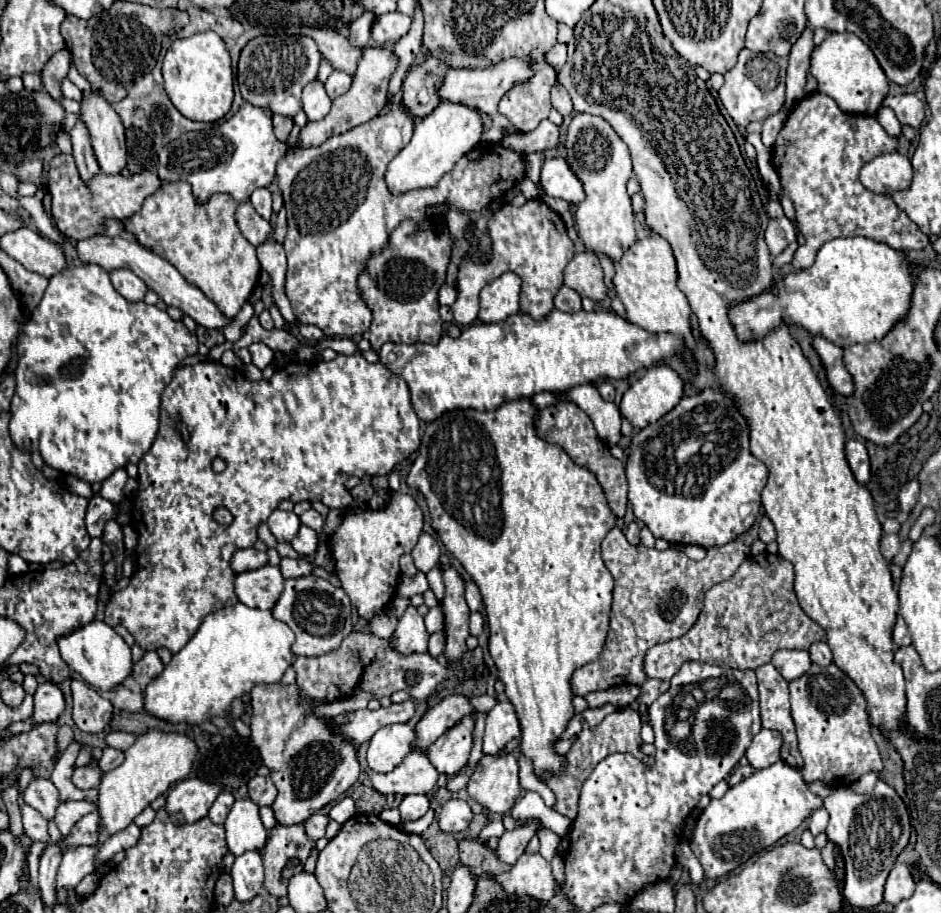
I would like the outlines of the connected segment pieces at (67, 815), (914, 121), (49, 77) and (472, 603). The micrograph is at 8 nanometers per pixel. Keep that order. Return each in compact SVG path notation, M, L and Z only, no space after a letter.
M67 800L59 806L59 818L55 818L55 824L59 826L61 834L69 834L71 826L75 826L75 822L79 818L83 818L85 814L95 810L95 802L89 800Z
M897 94L897 96L887 96L883 100L885 106L891 106L893 112L897 114L899 122L903 126L919 128L923 118L925 118L925 106L915 94Z
M67 48L59 50L51 62L47 62L47 66L43 68L41 72L41 78L43 78L43 88L49 92L51 98L55 100L61 100L63 94L61 94L61 80L67 78L67 72L69 72L69 66L71 66L71 52Z
M467 582L465 598L467 598L467 604L469 604L471 612L481 612L481 614L485 614L483 606L481 606L481 594L479 594L479 590L477 590L477 584L475 584L475 582Z

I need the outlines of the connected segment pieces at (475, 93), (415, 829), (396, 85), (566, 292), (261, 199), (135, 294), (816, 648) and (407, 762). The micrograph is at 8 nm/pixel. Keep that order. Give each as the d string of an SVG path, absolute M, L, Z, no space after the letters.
M507 60L507 62L499 62L487 70L449 70L445 74L445 80L441 82L437 96L443 102L455 102L455 104L463 104L469 108L477 108L479 112L489 114L493 120L493 126L484 131L480 142L497 144L503 139L503 134L515 132L513 125L507 125L507 119L498 112L499 98L515 84L521 80L531 78L531 70L527 66L527 62L523 60Z
M429 798L429 810L427 810L427 814L425 814L423 818L415 820L415 822L403 822L403 824L405 824L403 830L411 832L411 834L421 834L421 832L425 832L425 830L429 828L429 824L433 822L433 818L435 818L435 808L437 808L437 800L435 800L435 798Z
M417 8L415 16L413 16L411 30L395 42L395 52L399 54L399 70L391 78L391 86L389 86L391 96L401 92L401 80L405 78L405 74L409 72L415 56L421 50L421 36L423 36L423 14L421 14L421 8Z
M563 286L555 296L555 308L561 312L577 312L581 310L581 296L575 290Z
M259 188L251 194L251 204L257 210L259 216L263 216L265 220L269 220L269 216L273 214L271 210L271 192L267 188Z
M127 268L113 270L113 272L111 272L111 282L113 282L113 286L119 290L119 294L121 294L123 298L127 298L129 302L143 300L145 292L149 290L147 284L145 284L137 274L133 274L133 272L127 270Z
M813 642L811 646L809 646L809 654L811 654L811 662L815 662L815 664L819 664L819 666L827 666L827 664L831 664L831 660L833 660L833 656L831 656L831 650L829 650L829 646L827 646L827 642Z
M413 750L389 774L369 772L371 786L381 794L429 794L439 778L437 768L429 762L427 752Z

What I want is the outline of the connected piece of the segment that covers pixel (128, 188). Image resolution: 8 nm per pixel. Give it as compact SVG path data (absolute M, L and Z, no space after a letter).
M57 152L47 170L47 192L51 194L51 214L55 226L69 238L69 240L83 240L91 236L99 236L105 232L105 220L127 220L135 212L141 210L143 200L147 194L153 194L163 182L159 182L157 174L141 172L129 178L107 176L97 174L89 182L83 182L79 178L79 172L75 168L75 160L71 154Z

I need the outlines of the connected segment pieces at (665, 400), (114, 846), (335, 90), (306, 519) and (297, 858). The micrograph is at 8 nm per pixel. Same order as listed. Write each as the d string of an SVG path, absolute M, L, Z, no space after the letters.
M653 366L647 368L645 374L629 386L629 390L621 398L619 410L621 416L627 418L633 428L645 428L663 418L669 410L673 410L679 404L681 396L683 396L683 380L679 378L679 374L673 372L669 366Z
M129 824L125 830L113 834L111 838L107 838L107 842L103 844L103 848L99 850L97 854L97 866L99 864L105 864L109 862L119 850L127 850L131 846L135 846L139 842L139 836L141 836L141 830L135 826L135 824Z
M333 72L327 82L325 82L325 90L329 94L329 98L337 98L341 94L345 94L351 86L351 76L345 72Z
M313 508L307 510L307 512L303 512L299 518L301 518L301 522L303 522L305 526L309 526L309 528L313 528L313 530L317 530L317 532L319 532L321 526L323 526L323 516L321 516L317 510L313 510Z
M303 824L275 826L263 848L265 890L275 896L287 896L289 878L303 870L303 864L313 848L313 840L305 836Z

